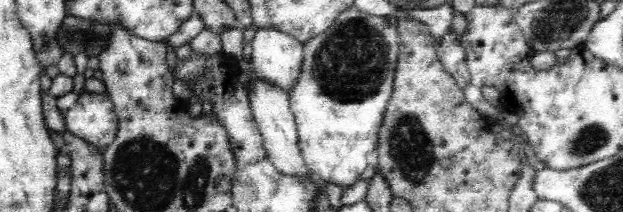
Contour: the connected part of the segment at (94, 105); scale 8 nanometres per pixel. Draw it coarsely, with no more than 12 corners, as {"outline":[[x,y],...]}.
{"outline":[[81,93],[67,131],[106,148],[118,117],[107,93]]}

